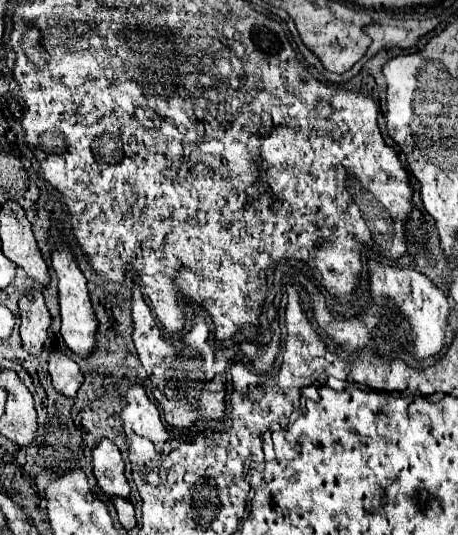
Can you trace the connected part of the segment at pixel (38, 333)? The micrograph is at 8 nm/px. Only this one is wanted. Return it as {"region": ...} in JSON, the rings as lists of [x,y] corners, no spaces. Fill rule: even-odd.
{"region":[[[33,287],[29,289],[29,293],[23,293],[19,297],[19,317],[21,317],[23,347],[31,355],[39,355],[51,325],[51,315],[47,313],[45,299],[39,287]]]}

